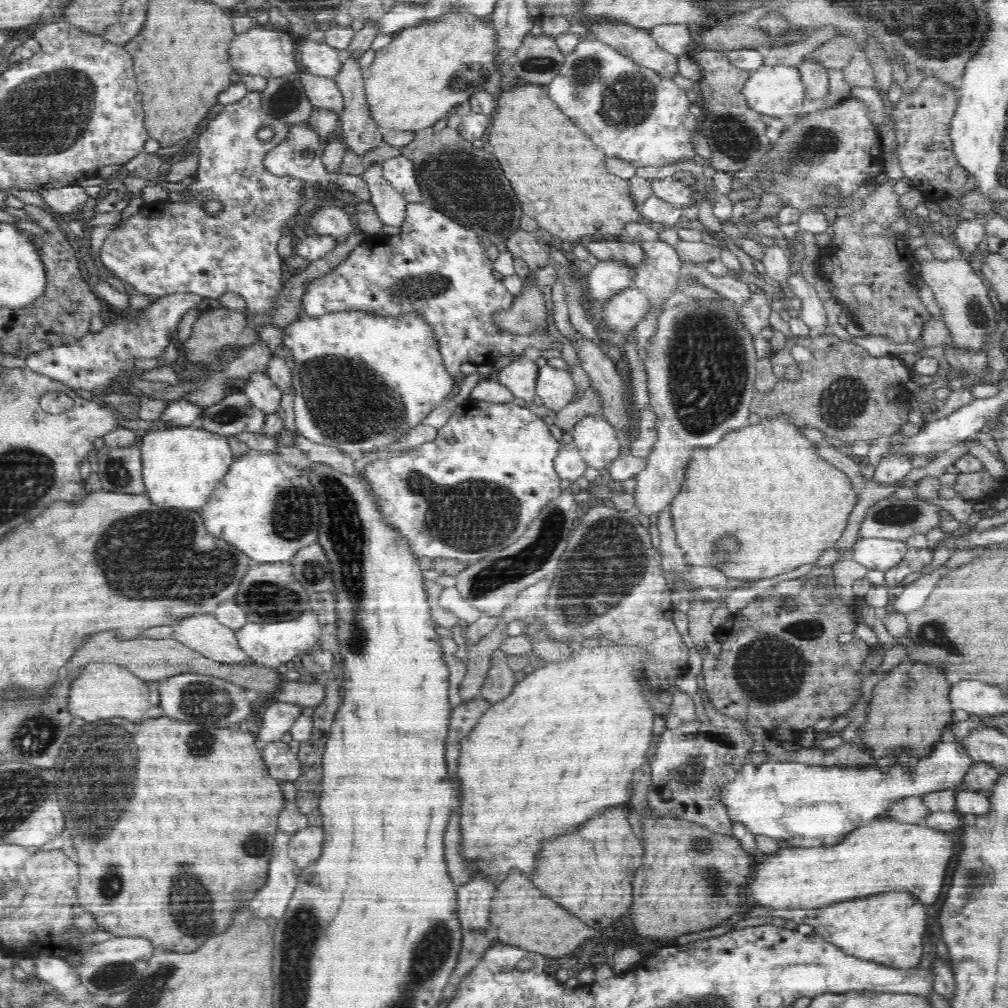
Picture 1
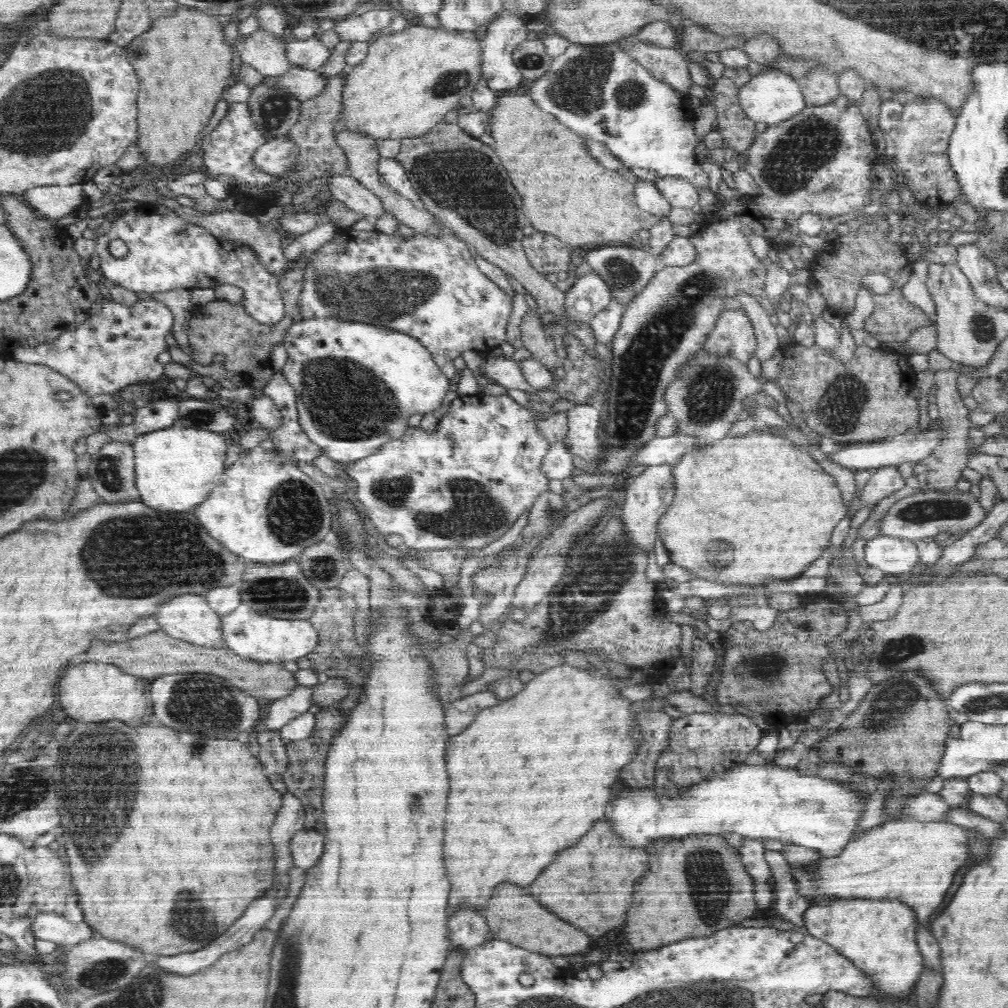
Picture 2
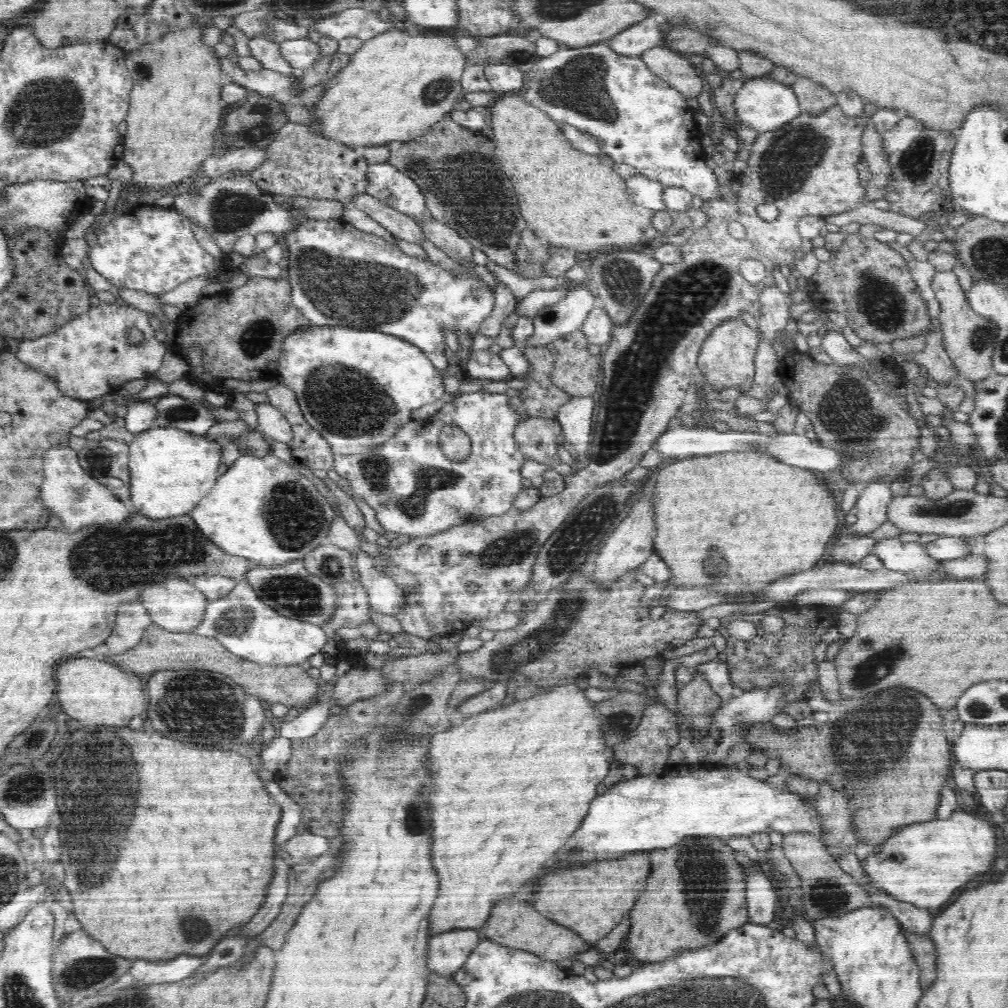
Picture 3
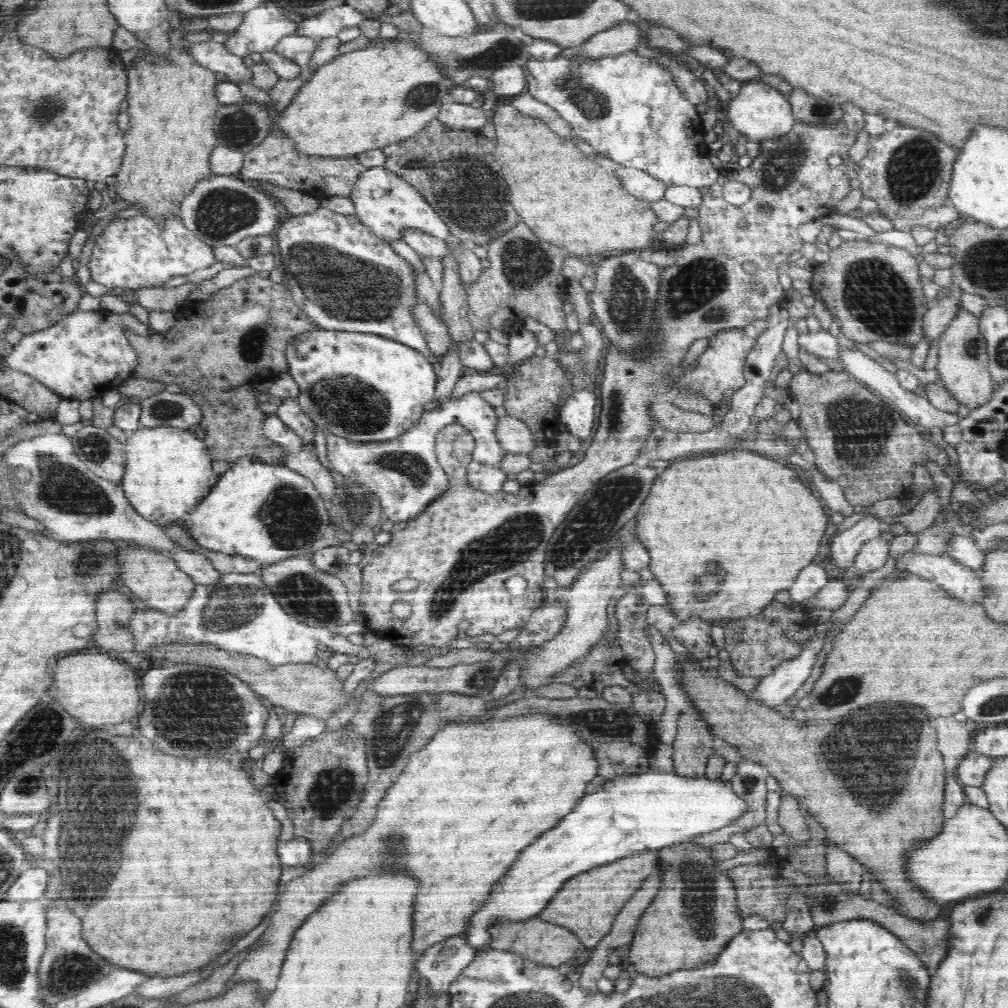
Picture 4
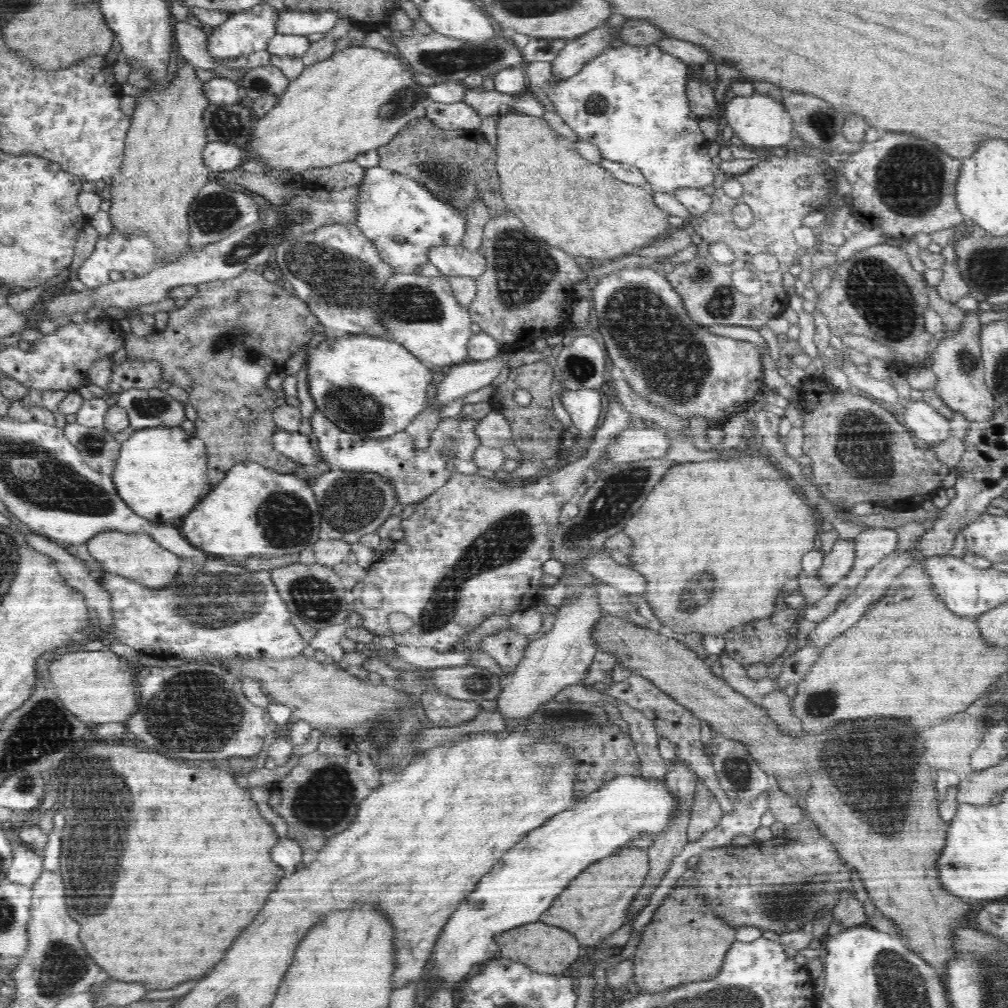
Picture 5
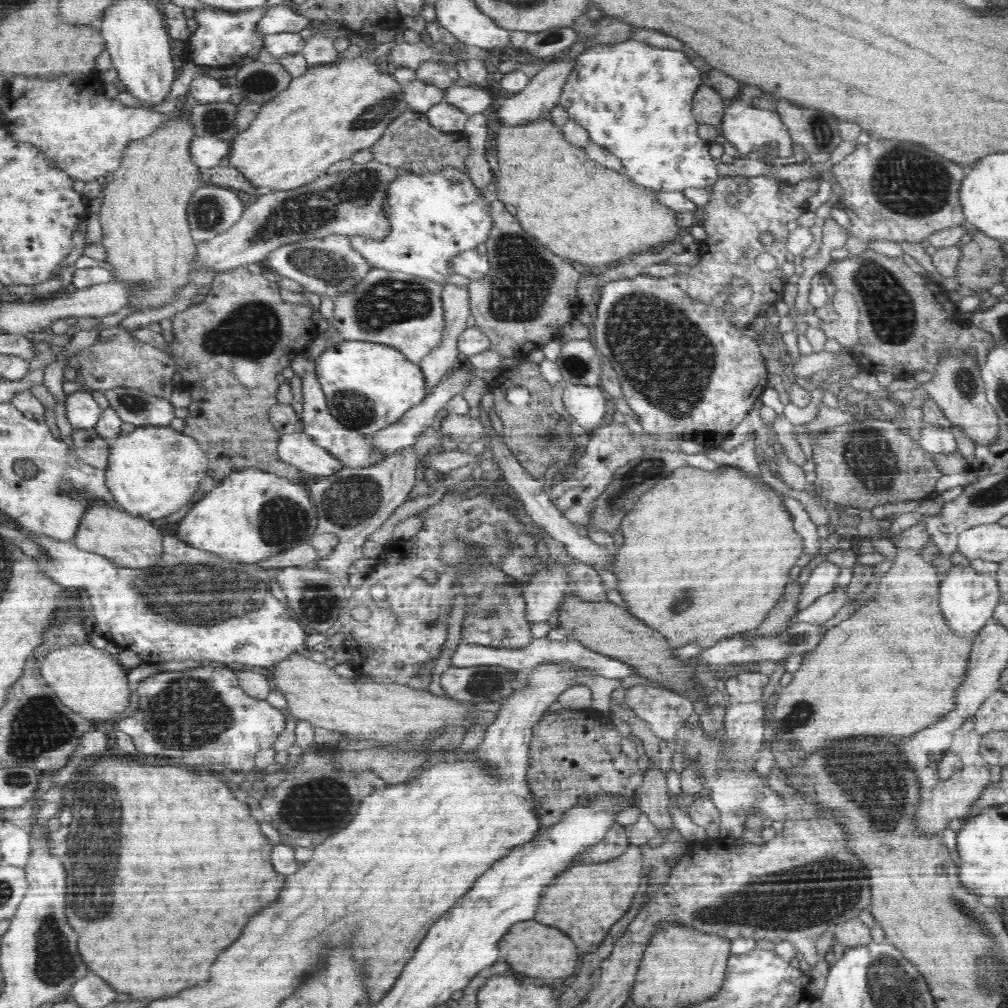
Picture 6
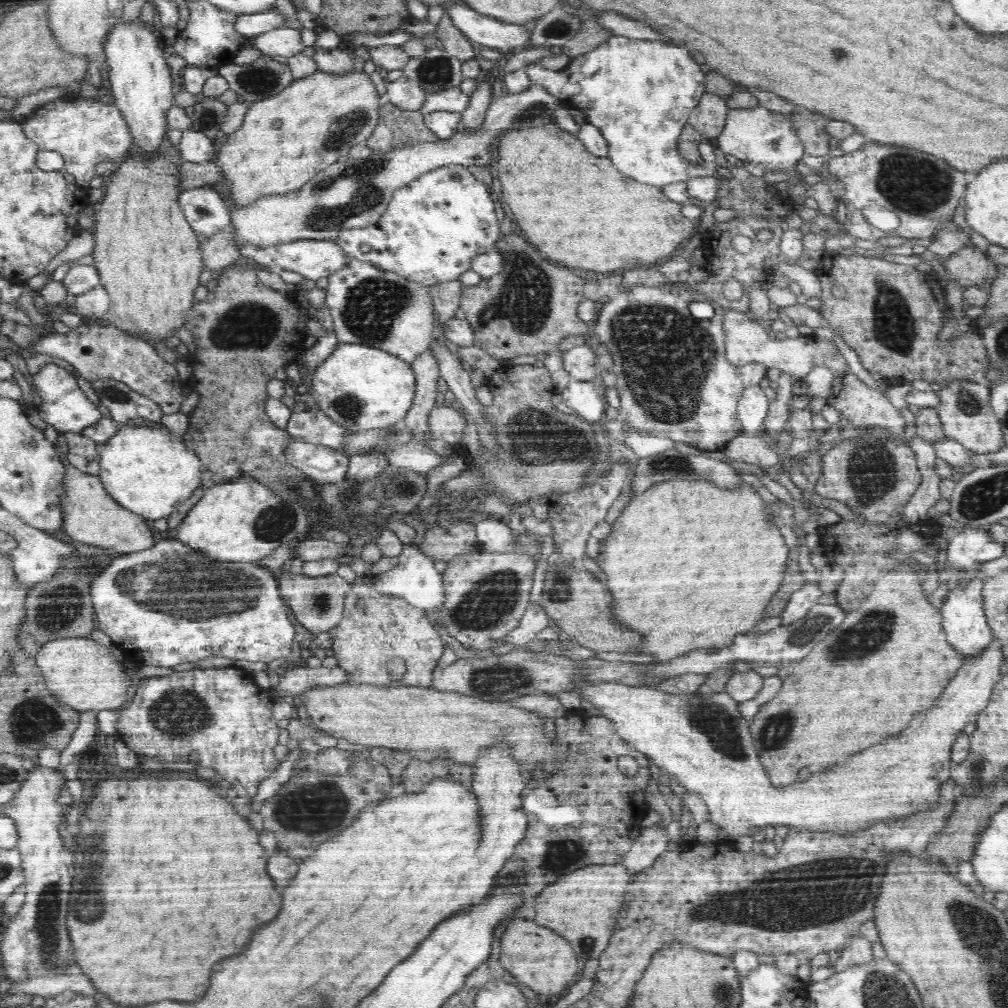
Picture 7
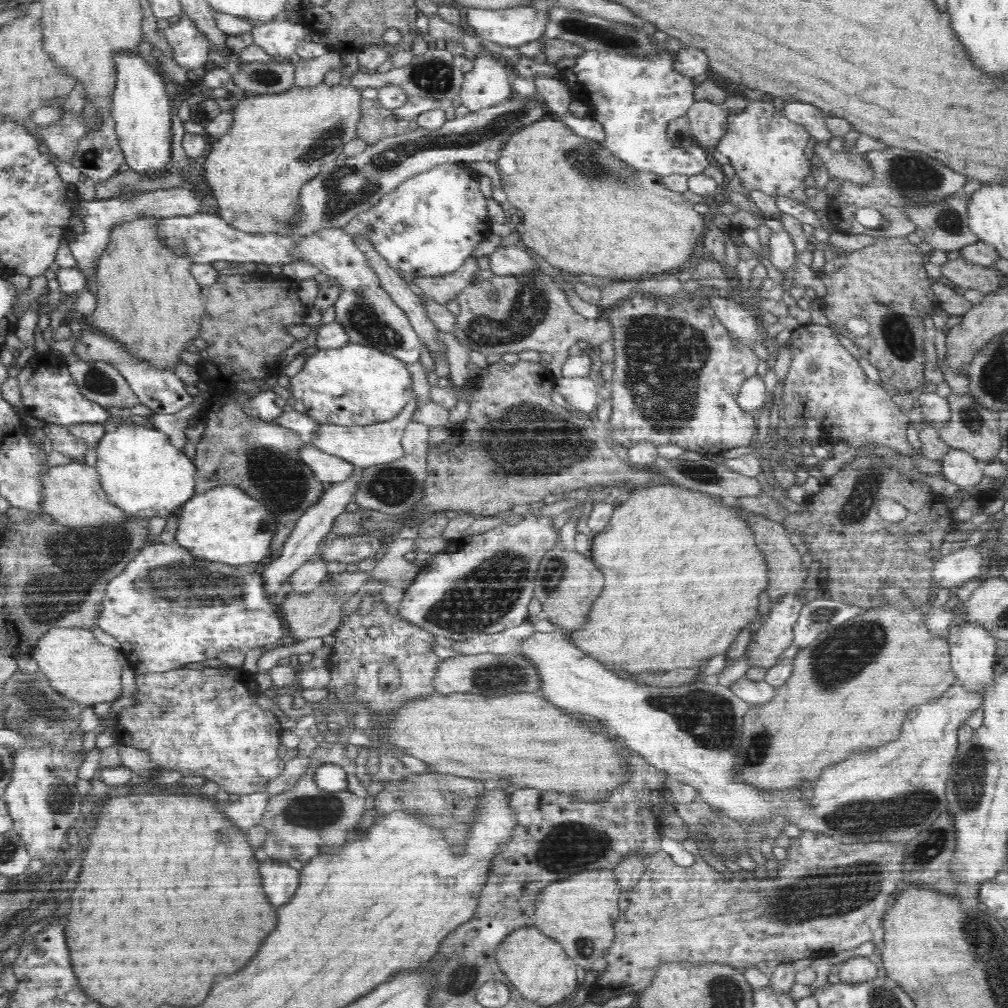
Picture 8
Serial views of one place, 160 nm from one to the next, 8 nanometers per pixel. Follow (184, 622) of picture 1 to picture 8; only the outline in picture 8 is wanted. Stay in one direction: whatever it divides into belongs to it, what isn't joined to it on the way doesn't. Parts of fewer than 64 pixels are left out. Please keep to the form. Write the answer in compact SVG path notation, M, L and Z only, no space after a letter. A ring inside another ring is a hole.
M69 463L52 466L44 476L44 512L48 513L63 527L82 528L82 526L114 526L128 520L124 509L118 508L101 487L95 466L86 463Z

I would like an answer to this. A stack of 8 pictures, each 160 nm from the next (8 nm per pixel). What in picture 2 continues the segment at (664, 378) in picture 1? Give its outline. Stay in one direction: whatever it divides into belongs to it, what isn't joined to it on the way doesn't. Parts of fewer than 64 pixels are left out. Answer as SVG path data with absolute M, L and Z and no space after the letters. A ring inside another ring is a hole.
M702 348L695 354L693 359L688 359L677 372L676 378L670 381L670 384L664 391L664 400L666 401L669 413L676 418L678 426L675 434L685 434L686 436L695 436L702 447L712 445L716 441L727 438L730 428L734 426L739 419L746 415L748 406L744 400L752 394L762 393L762 383L756 379L748 369L746 364L738 362L732 353L723 355L712 355L706 349ZM662 463L652 465L641 472L637 477L629 480L624 492L620 496L620 519L624 521L624 531L630 537L634 545L648 552L654 550L656 540L657 524L664 512L670 508L674 490L676 490L676 481L672 475L672 468L675 463Z

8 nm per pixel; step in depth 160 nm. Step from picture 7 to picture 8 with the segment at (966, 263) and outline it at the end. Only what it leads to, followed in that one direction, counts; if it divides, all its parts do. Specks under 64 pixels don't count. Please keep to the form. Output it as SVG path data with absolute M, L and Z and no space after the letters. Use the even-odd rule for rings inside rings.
M962 257L939 266L941 274L962 289L978 290L983 295L997 292L1003 283L1001 273L990 267L974 264Z

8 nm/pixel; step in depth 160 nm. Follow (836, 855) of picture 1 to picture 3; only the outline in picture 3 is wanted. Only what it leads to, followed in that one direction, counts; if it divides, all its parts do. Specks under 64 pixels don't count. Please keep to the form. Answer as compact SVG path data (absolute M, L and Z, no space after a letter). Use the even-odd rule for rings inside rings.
M956 810L946 820L936 818L899 828L861 865L872 888L918 908L939 909L960 886L966 886L978 874L990 872L997 837L994 822L985 813Z

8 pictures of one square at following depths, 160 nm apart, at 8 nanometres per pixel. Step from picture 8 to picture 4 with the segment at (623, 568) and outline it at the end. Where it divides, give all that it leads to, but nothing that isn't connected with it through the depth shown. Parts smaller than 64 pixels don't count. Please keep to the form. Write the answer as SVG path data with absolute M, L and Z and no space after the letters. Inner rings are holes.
M729 449L715 452L715 454L705 453L694 455L692 458L683 458L676 464L666 467L662 474L654 478L652 488L635 518L636 526L633 530L636 531L639 542L650 553L650 566L648 568L655 574L655 578L662 585L662 589L666 591L668 607L672 609L674 618L684 620L694 616L711 625L720 625L728 619L741 619L760 614L761 610L764 610L774 601L777 592L789 589L792 586L795 578L800 574L800 570L804 566L808 566L816 558L816 554L820 550L820 540L822 540L822 536L824 536L824 532L828 528L829 511L797 468L751 451ZM710 576L713 578L712 582L714 582L714 576L716 576L716 581L720 582L720 586L718 588L700 588L702 584L706 586L707 580L710 582Z

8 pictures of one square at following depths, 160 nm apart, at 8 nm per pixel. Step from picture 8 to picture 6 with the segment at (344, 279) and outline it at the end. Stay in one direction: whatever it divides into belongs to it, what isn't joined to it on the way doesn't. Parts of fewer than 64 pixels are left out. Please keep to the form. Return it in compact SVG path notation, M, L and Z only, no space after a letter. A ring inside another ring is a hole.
M372 267L366 272L364 280L354 287L352 291L334 300L334 325L342 336L342 340L359 340L388 345L396 348L417 365L420 364L422 358L428 356L428 352L438 348L438 344L442 342L442 330L444 330L445 313L441 300L443 285L419 276L410 278L397 271Z

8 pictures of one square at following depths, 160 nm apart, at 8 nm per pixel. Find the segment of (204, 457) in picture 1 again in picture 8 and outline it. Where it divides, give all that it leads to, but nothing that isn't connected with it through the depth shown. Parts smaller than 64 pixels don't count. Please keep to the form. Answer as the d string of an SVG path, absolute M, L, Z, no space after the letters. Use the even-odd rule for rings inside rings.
M121 424L114 432L107 432L94 447L97 450L95 467L101 487L106 491L108 499L130 516L146 521L154 516L167 518L178 506L195 495L195 463L173 447L166 434L152 426Z

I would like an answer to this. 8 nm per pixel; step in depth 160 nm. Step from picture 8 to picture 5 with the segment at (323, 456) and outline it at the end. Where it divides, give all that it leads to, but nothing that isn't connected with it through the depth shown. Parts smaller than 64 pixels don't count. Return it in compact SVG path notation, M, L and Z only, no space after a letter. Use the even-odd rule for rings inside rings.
M276 429L272 438L274 448L285 457L296 461L298 464L316 465L318 457L312 448L310 438L302 436L299 432L286 432Z

